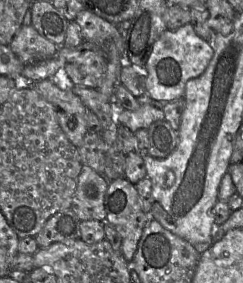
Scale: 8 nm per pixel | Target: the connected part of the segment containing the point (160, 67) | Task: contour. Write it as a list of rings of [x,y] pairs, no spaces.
[[[191,23],[174,30],[165,30],[155,41],[147,61],[145,91],[160,102],[183,98],[186,83],[201,76],[209,65],[214,49],[208,41],[197,35]]]

